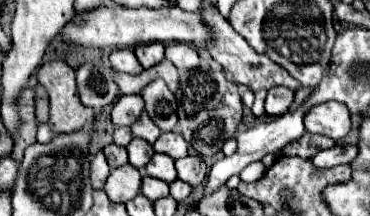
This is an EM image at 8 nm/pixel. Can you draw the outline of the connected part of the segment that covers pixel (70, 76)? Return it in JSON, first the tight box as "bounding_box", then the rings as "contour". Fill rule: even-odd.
{"bounding_box":[36,59,94,133],"contour":[[[62,59],[48,61],[36,71],[38,83],[50,95],[48,127],[54,133],[74,133],[94,121],[94,111],[84,107],[76,93],[76,71]]]}

